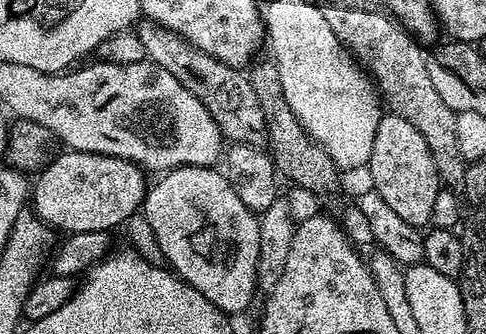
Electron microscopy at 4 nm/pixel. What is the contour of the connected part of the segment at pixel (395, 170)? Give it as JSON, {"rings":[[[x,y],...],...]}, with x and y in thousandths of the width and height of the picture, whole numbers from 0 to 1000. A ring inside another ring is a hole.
{"rings":[[[802,338],[786,347],[767,422],[761,506],[761,557],[778,584],[792,590],[792,614],[800,614],[800,626],[811,626],[852,680],[870,686],[885,671],[891,602],[907,569],[907,551],[874,419],[850,374],[842,374],[842,362]]]}

